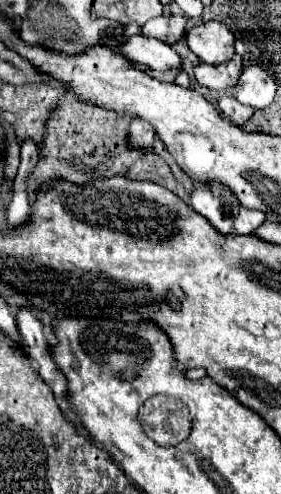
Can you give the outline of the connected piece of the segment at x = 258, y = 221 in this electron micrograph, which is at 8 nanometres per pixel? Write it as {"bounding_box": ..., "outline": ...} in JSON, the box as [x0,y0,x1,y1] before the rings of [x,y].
{"bounding_box":[235,208,265,234],"outline":[[[241,208],[239,216],[235,218],[235,232],[237,234],[251,234],[255,232],[255,228],[259,228],[265,222],[265,214],[257,212],[257,210],[247,210]]]}

